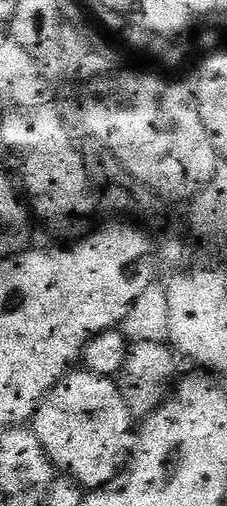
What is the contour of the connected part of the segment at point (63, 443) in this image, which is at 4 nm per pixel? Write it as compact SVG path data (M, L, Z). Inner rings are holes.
M75 370L66 378L60 380L57 386L53 386L53 390L49 390L49 394L39 403L39 408L35 411L33 417L33 430L37 434L37 438L41 442L45 454L56 469L66 470L72 478L76 479L77 482L83 486L84 489L94 490L114 485L116 481L120 479L124 469L128 467L129 461L133 455L133 432L131 436L131 423L133 423L131 411L125 406L125 398L121 398L119 385L114 379L105 376L95 376L86 370Z

